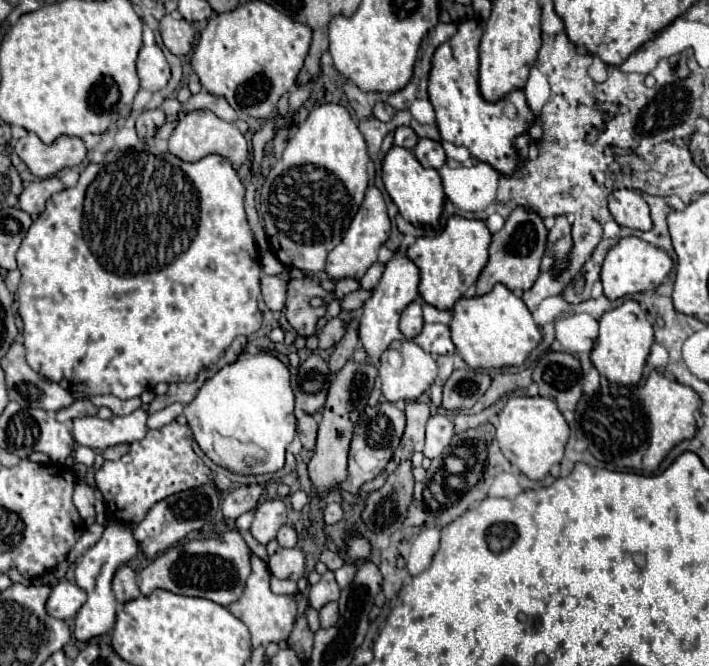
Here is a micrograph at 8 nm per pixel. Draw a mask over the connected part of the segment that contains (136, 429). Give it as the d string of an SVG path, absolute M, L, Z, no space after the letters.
M137 408L129 416L113 416L111 420L101 420L97 416L75 418L71 434L81 446L105 450L109 446L117 446L123 442L131 444L135 440L141 440L147 432L145 420L147 414L143 408Z

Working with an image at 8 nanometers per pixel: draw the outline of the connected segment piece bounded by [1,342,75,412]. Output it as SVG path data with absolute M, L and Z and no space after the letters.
M19 342L9 348L5 360L1 360L1 368L5 370L9 398L19 402L23 408L41 408L47 412L57 412L75 402L69 390L65 390L57 382L45 380L27 364L25 346Z

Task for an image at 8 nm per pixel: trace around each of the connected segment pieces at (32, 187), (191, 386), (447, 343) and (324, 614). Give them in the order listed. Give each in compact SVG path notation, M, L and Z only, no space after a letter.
M57 176L25 184L19 196L19 208L31 216L39 216L45 210L45 202L49 200L49 196L61 190L65 190L65 184Z
M213 368L213 370L201 372L199 378L197 378L195 382L189 382L189 384L187 384L187 382L175 382L175 384L169 384L169 390L167 390L165 394L161 394L161 396L155 396L155 400L149 404L149 414L157 412L157 410L163 410L165 406L169 406L169 404L173 404L173 402L189 404L189 402L197 396L201 384L203 384L211 374L215 374L215 368Z
M429 324L421 330L419 336L413 338L415 344L419 344L429 354L455 354L455 344L449 336L449 328L441 324Z
M337 602L325 604L325 608L321 608L321 612L319 612L319 618L321 618L321 628L331 628L339 618Z

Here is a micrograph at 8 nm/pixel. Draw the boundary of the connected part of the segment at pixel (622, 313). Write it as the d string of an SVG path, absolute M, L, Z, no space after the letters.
M625 300L619 308L605 312L599 320L599 338L591 352L591 360L601 376L609 382L635 386L639 384L645 368L645 360L649 356L653 344L653 324L645 310L641 310L639 302Z

